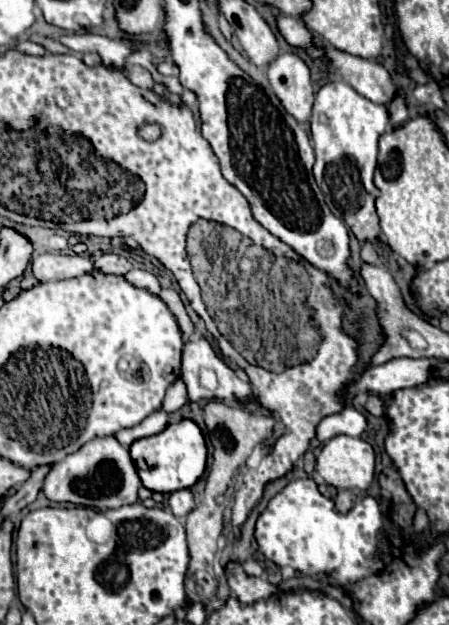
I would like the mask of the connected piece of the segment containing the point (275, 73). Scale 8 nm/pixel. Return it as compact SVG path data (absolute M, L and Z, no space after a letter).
M278 53L278 57L268 65L268 79L284 109L298 123L306 123L314 105L308 65L296 53Z

